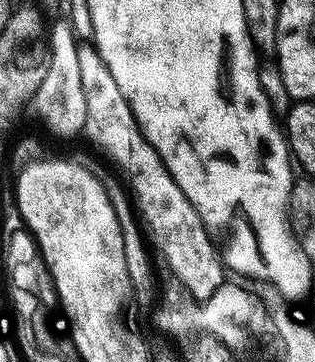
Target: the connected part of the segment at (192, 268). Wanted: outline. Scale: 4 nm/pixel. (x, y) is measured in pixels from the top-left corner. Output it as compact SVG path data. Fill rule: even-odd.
M80 44L77 60L78 66L81 67L81 91L85 93L85 137L100 149L98 152L108 162L115 161L114 168L129 190L146 240L153 249L155 244L156 251L171 268L170 276L178 281L184 290L190 292L196 302L207 301L225 281L225 265L217 245L215 249L214 243L211 242L212 234L204 227L201 215L197 215L193 203L185 199L185 191L181 191L173 175L169 175L157 151L153 151L153 147L139 130L125 95L121 95L121 89L114 82L113 75L109 75L109 67L105 67L94 44Z

